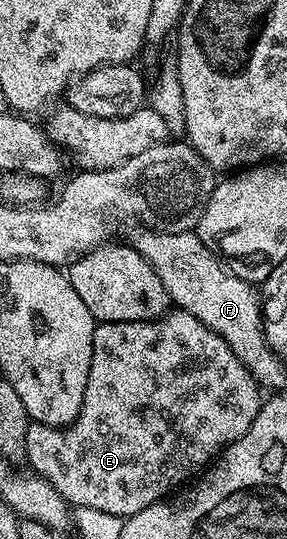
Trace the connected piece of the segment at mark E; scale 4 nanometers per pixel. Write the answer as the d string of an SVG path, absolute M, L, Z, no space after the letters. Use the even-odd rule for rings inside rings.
M169 310L159 316L157 320L110 322L109 324L100 322L97 323L94 330L90 374L86 378L86 390L78 418L74 423L67 424L64 428L51 428L45 424L29 423L26 430L26 462L32 466L30 467L31 471L35 475L41 476L46 482L50 482L50 486L54 486L54 490L58 490L58 494L62 494L62 498L68 501L69 505L78 508L90 506L93 510L102 510L106 514L127 518L138 514L138 510L146 510L146 506L160 503L173 490L179 489L185 482L191 481L201 470L207 469L217 454L223 452L238 438L242 438L242 434L246 434L246 430L250 428L250 422L256 417L261 403L262 392L256 379L250 375L246 366L230 350L228 343L221 336L214 334L205 324L198 322L198 318L194 318L194 314Z

